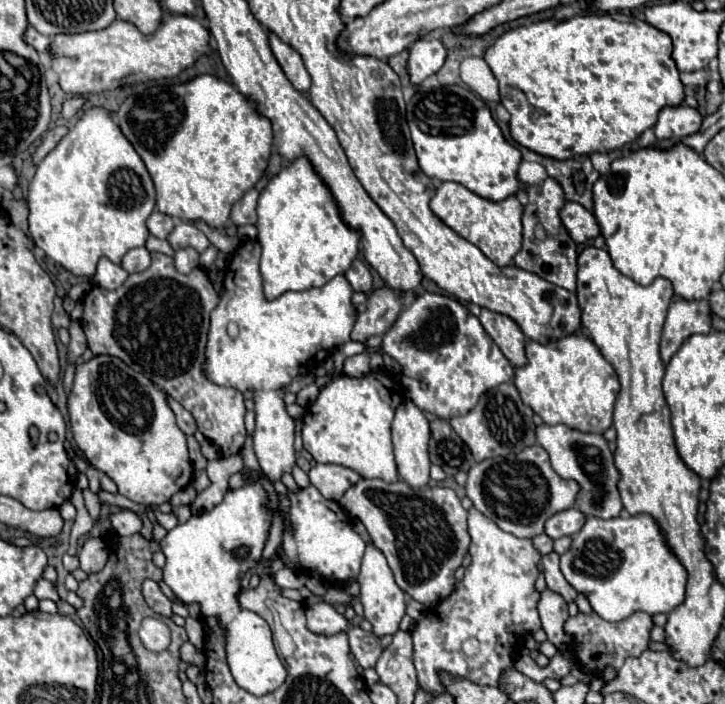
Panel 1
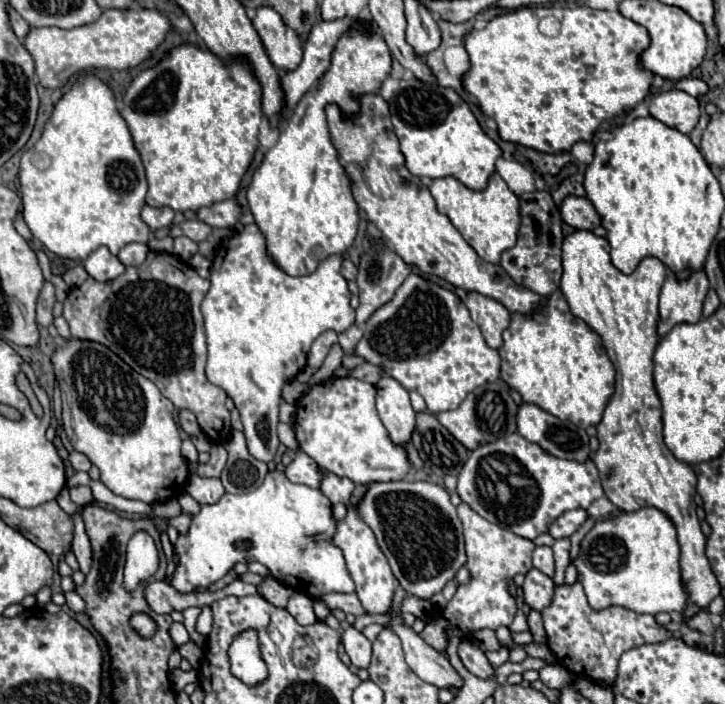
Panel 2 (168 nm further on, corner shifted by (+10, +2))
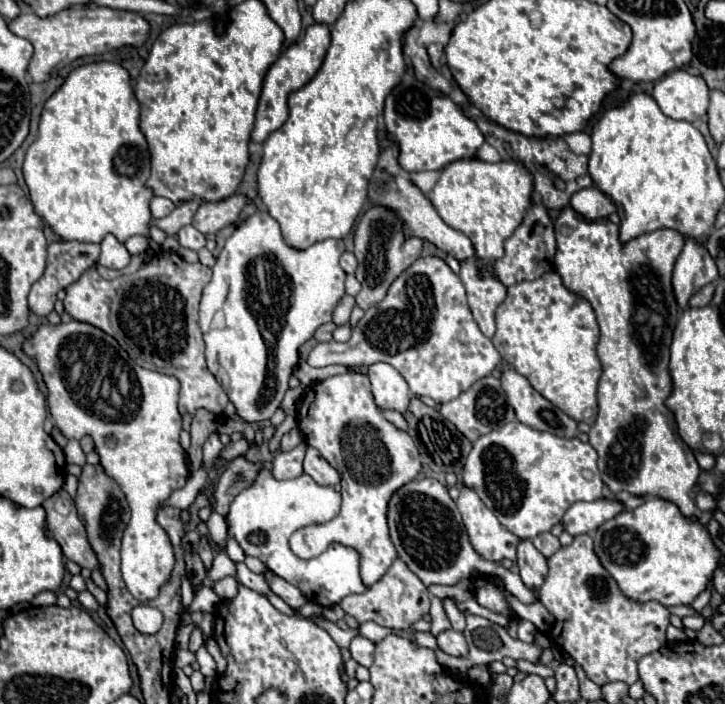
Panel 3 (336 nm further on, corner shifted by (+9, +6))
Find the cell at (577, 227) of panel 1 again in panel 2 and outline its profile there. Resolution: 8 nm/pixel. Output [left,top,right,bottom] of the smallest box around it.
[560,195,602,231]

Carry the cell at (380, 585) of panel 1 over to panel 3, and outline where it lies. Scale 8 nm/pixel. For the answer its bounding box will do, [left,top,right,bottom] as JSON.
[291,373,419,587]

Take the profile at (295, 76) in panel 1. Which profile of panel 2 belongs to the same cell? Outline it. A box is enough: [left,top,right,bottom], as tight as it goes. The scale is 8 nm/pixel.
[254,7,302,73]

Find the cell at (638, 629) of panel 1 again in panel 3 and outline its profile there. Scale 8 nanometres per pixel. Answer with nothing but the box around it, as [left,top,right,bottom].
[537,535,669,685]

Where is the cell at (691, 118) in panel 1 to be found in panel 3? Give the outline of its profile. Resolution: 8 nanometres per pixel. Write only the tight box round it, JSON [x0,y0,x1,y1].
[653,69,709,123]

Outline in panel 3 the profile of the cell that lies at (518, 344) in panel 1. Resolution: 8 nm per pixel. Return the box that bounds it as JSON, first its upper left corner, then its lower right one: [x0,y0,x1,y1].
[459,259,507,337]

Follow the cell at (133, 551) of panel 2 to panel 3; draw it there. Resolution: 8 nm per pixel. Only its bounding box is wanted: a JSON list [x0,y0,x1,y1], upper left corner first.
[23,321,189,603]

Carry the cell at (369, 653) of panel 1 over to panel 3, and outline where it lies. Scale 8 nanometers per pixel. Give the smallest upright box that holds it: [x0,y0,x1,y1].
[351,637,375,667]

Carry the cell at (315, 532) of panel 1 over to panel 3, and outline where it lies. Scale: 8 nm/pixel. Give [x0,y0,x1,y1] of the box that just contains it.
[225,469,367,607]

